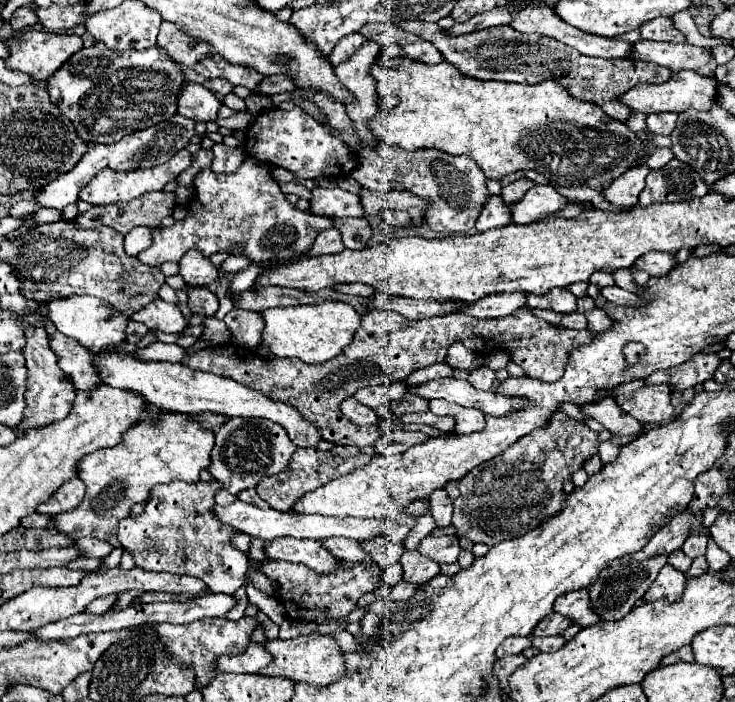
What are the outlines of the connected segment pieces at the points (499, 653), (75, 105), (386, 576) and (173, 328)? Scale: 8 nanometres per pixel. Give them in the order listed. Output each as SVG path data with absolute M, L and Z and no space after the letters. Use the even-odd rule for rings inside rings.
M510 637L506 639L498 649L496 649L496 657L506 657L506 655L516 655L516 653L522 653L524 649L528 649L532 643L530 643L530 637Z
M104 43L74 53L48 81L46 89L76 127L78 137L90 145L114 143L138 129L158 125L176 113L176 97L186 77L160 47L142 51L110 51Z
M400 563L390 565L388 569L383 571L381 579L388 587L394 587L402 579L402 565Z
M160 297L154 299L154 303L142 307L142 311L136 311L130 319L144 323L152 331L162 333L180 333L186 327L186 319L182 317L178 305L166 303Z

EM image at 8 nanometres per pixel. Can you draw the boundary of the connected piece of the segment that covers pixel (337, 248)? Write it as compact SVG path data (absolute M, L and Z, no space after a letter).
M330 227L326 231L320 231L320 235L316 237L310 253L306 253L304 256L308 255L324 255L324 253L340 253L344 249L342 245L342 239L340 239L340 231L336 227Z

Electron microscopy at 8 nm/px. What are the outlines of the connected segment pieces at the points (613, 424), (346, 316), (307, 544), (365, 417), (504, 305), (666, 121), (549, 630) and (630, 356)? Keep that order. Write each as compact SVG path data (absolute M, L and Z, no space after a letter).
M604 397L598 403L585 404L580 407L586 417L596 419L604 429L618 437L636 437L644 431L644 425L634 417L624 413L612 397Z
M326 301L320 305L296 305L296 307L274 307L262 311L266 327L262 331L262 341L270 347L276 357L298 357L304 363L324 363L340 355L354 333L360 327L360 315L348 303Z
M294 537L272 539L270 543L266 543L264 553L270 559L304 563L318 573L332 573L338 567L338 561L334 559L334 555L328 553L320 545L320 541L312 541L312 539L294 539Z
M346 397L346 399L340 403L340 411L342 411L354 425L374 425L374 423L380 421L370 407L358 403L354 397Z
M502 293L502 295L490 295L490 297L482 297L474 303L460 303L458 313L462 315L470 315L476 319L484 319L484 317L504 317L514 313L516 309L526 305L526 297L518 295L518 293Z
M650 113L646 123L648 123L648 129L652 133L658 133L658 135L670 135L674 125L676 125L676 119L678 115L676 113Z
M550 613L546 619L542 619L538 623L538 627L534 629L532 635L540 635L540 637L546 637L546 635L562 635L570 625L572 625L572 621L566 619L564 615Z
M630 342L624 347L623 353L630 365L635 364L645 353L645 348L641 343Z

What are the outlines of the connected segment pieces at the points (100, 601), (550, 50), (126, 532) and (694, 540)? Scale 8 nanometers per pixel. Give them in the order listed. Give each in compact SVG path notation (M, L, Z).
M119 593L109 594L92 601L88 607L86 607L86 613L103 614L110 609L110 607L117 600Z
M422 21L400 23L398 27L430 41L444 55L444 59L452 63L462 75L484 79L484 81L494 79L494 81L530 83L530 85L542 83L546 79L554 79L562 83L576 99L598 103L608 117L618 121L626 121L632 113L630 107L622 107L622 103L618 103L618 95L622 95L622 91L628 91L630 87L642 83L660 85L666 83L666 79L670 79L672 75L666 67L646 61L588 57L578 53L570 45L558 43L556 39L544 35L526 35L522 31L514 31L508 25L474 31L470 35L446 35L446 31L440 29L436 23L422 23Z
M198 481L198 483L164 483L152 489L150 499L146 501L146 509L138 517L126 517L120 519L118 529L118 541L122 543L124 551L128 551L136 567L142 567L146 571L168 571L168 573L184 573L202 579L212 593L236 593L244 585L246 569L248 569L248 557L240 549L232 545L232 537L236 535L234 527L226 527L220 523L220 519L214 519L214 513L210 507L214 507L214 495L220 491L222 485L218 481Z
M690 535L684 545L682 545L682 551L688 555L688 557L698 557L698 555L704 555L706 553L706 543L708 543L708 535Z

